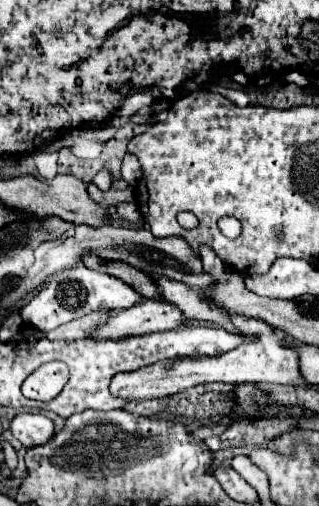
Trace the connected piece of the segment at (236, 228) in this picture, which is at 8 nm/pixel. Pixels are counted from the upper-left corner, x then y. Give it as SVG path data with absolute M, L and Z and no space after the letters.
M223 217L218 222L220 231L228 238L237 238L242 230L241 223L234 217Z

